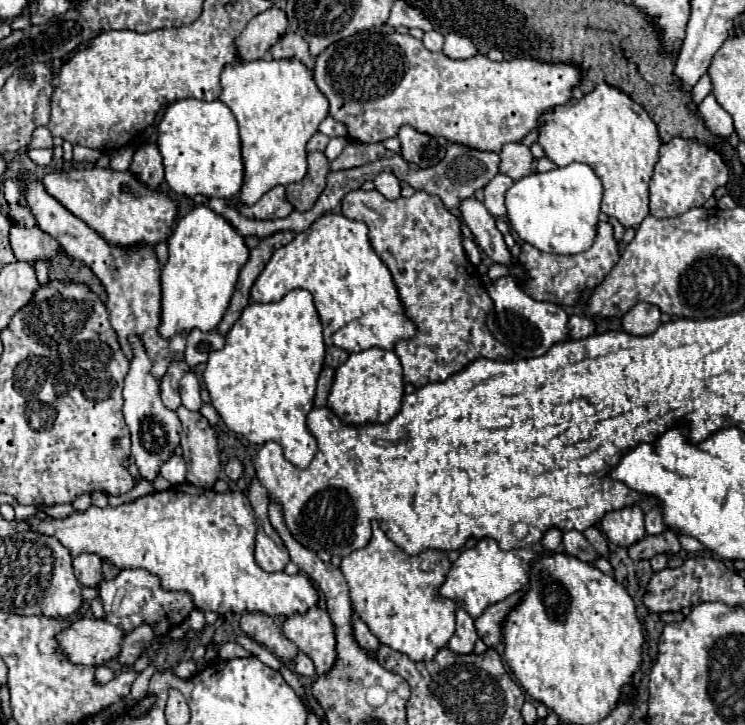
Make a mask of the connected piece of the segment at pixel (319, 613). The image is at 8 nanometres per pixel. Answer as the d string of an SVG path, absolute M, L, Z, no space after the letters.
M318 606L306 614L294 614L286 618L282 630L300 652L312 658L316 676L324 676L332 670L336 660L336 628L326 608Z

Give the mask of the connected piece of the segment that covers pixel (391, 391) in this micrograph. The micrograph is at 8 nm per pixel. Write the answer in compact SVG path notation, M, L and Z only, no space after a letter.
M370 348L350 358L336 370L334 384L328 394L328 408L348 426L366 426L366 424L386 424L402 404L404 382L402 366L394 352Z

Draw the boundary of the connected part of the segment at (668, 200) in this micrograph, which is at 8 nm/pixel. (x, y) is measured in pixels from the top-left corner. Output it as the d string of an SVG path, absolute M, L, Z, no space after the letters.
M674 138L660 146L660 160L654 166L650 180L650 214L656 218L680 216L690 208L702 206L718 186L728 182L728 168L718 150L712 150L698 140Z

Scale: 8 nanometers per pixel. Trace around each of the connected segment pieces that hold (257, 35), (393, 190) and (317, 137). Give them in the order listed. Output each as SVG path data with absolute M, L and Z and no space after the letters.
M272 6L266 12L254 16L236 40L238 58L242 62L250 62L268 56L268 50L278 42L278 36L286 34L286 30L286 12L280 10L278 6Z
M380 172L380 174L374 178L374 186L376 186L376 190L378 190L384 198L388 198L388 200L400 198L400 182L398 182L398 178L396 178L394 174L390 174L390 172Z
M316 132L312 138L310 138L310 142L306 144L306 150L308 152L312 152L312 150L326 150L326 146L328 146L328 136L326 134L322 134L322 132Z

